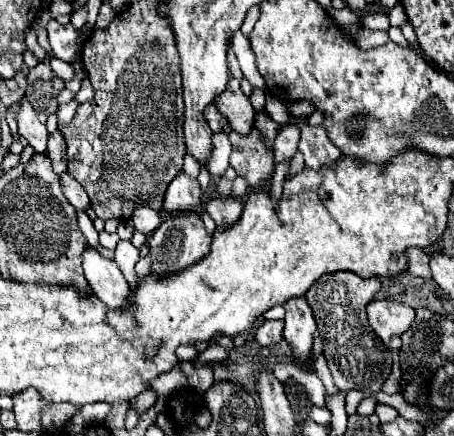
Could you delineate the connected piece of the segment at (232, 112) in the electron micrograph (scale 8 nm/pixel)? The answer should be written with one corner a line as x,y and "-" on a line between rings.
232,42
228,45
227,61
231,71
231,81
225,87
225,91
215,97
213,103
225,115
225,119
231,125
233,131
237,131
237,133
249,133
249,129
253,127
255,109
253,109
249,97
241,91
240,84
243,74
232,49

